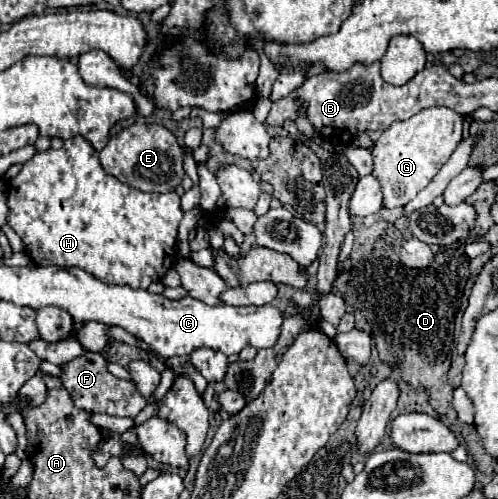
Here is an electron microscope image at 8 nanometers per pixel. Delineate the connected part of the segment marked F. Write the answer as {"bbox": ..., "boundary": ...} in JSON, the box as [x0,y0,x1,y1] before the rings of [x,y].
{"bbox":[61,352,147,418],"boundary":[[[85,352],[75,360],[61,366],[61,382],[65,390],[71,394],[77,408],[97,414],[111,414],[111,416],[129,416],[135,418],[145,406],[147,398],[143,398],[131,380],[119,380],[107,370],[107,360],[99,352]]]}

